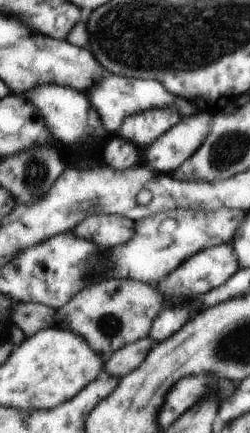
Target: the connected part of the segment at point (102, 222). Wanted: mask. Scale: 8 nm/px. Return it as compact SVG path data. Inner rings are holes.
M91 215L74 226L72 233L107 250L126 243L133 236L133 221L121 215Z

